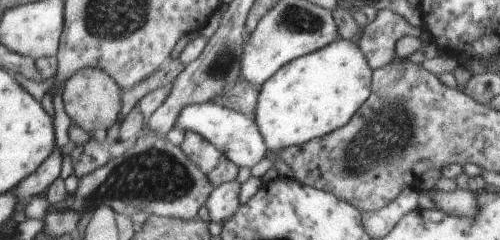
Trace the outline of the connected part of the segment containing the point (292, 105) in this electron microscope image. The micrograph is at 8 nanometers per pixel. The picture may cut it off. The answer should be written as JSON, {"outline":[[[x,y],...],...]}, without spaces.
{"outline":[[[338,38],[326,47],[283,65],[261,85],[255,113],[252,117],[254,117],[260,135],[266,144],[266,151],[274,156],[273,167],[280,177],[293,178],[294,172],[280,158],[279,152],[292,146],[300,147],[310,140],[318,140],[344,127],[354,115],[357,115],[358,108],[364,101],[371,96],[372,80],[373,69],[368,65],[356,40]]]}

